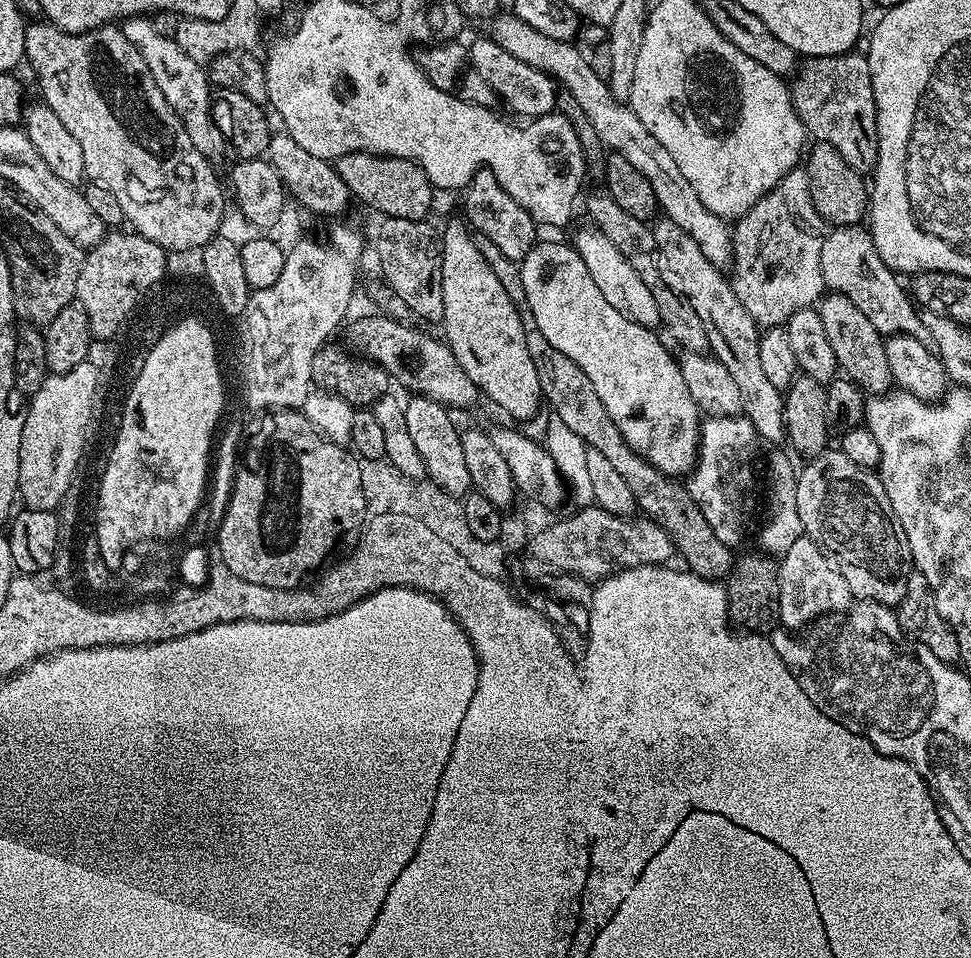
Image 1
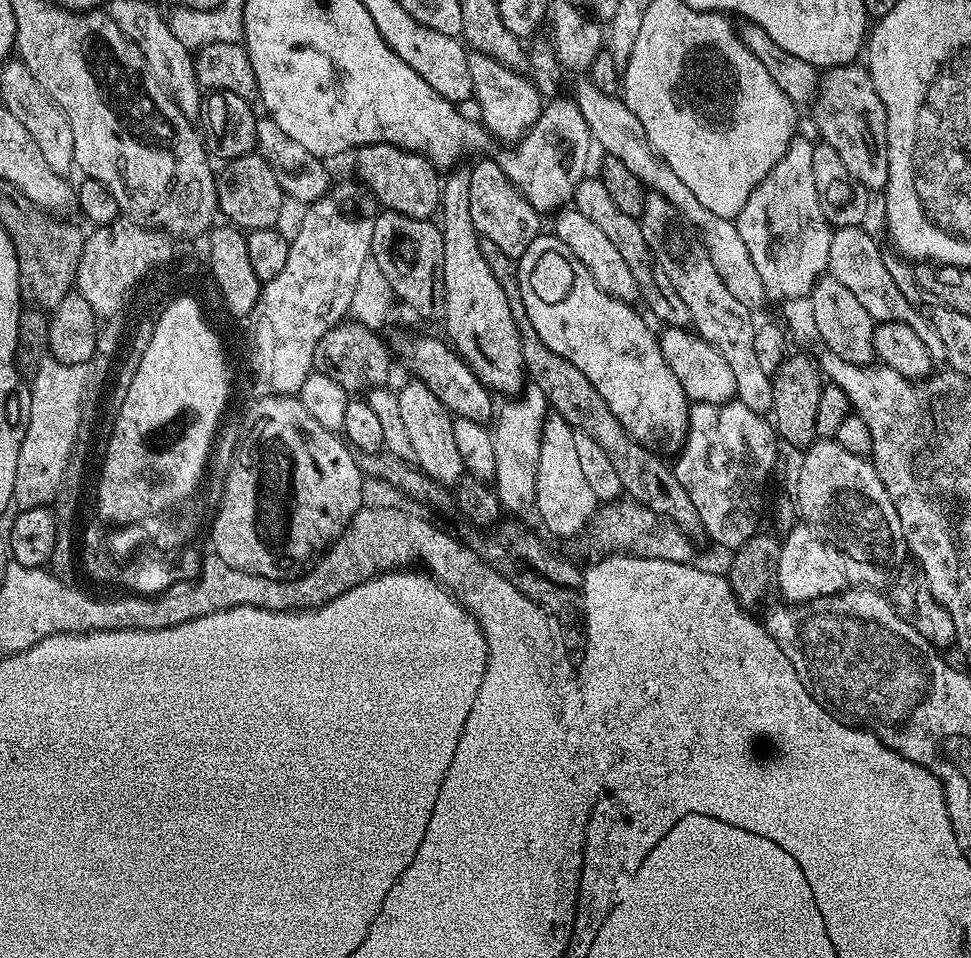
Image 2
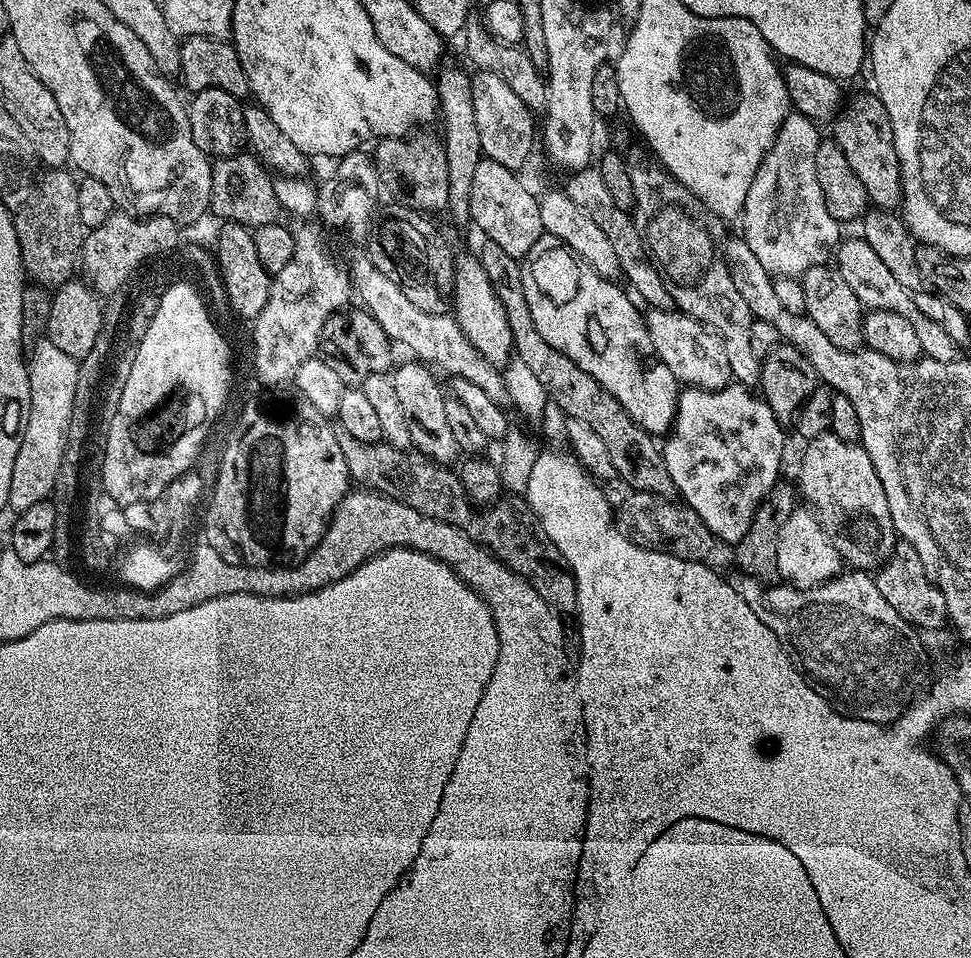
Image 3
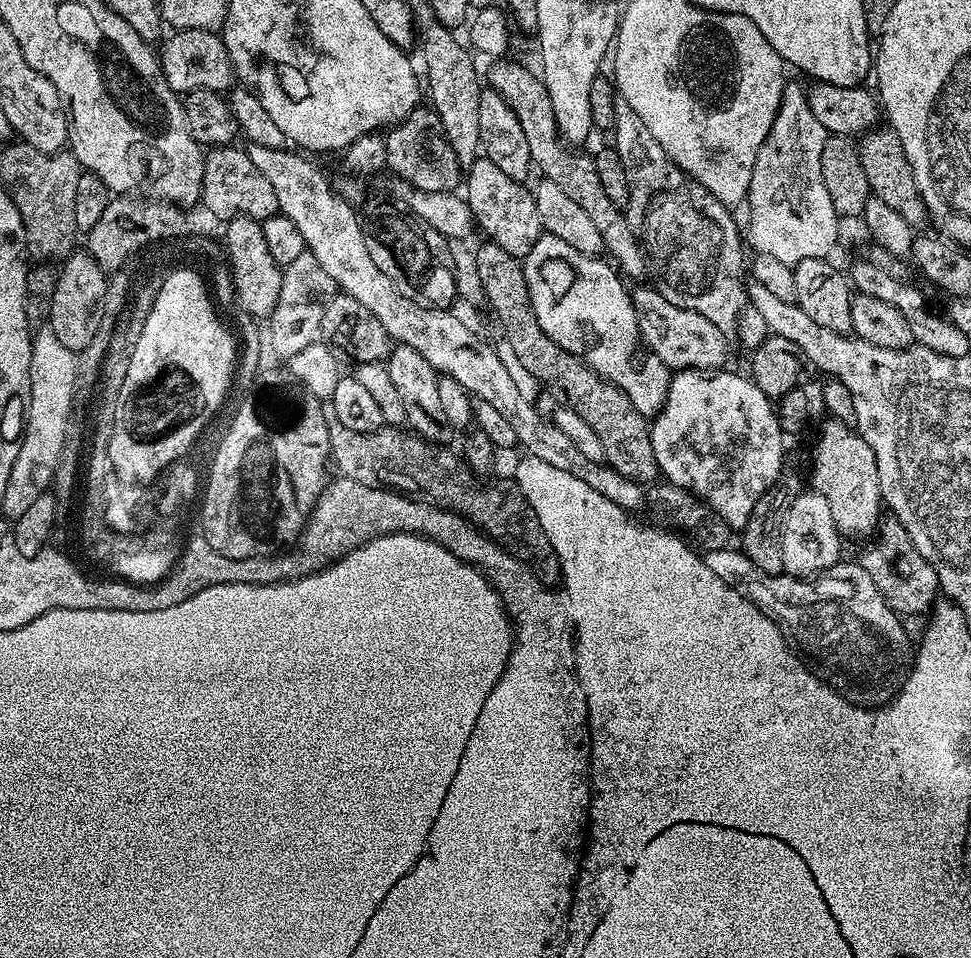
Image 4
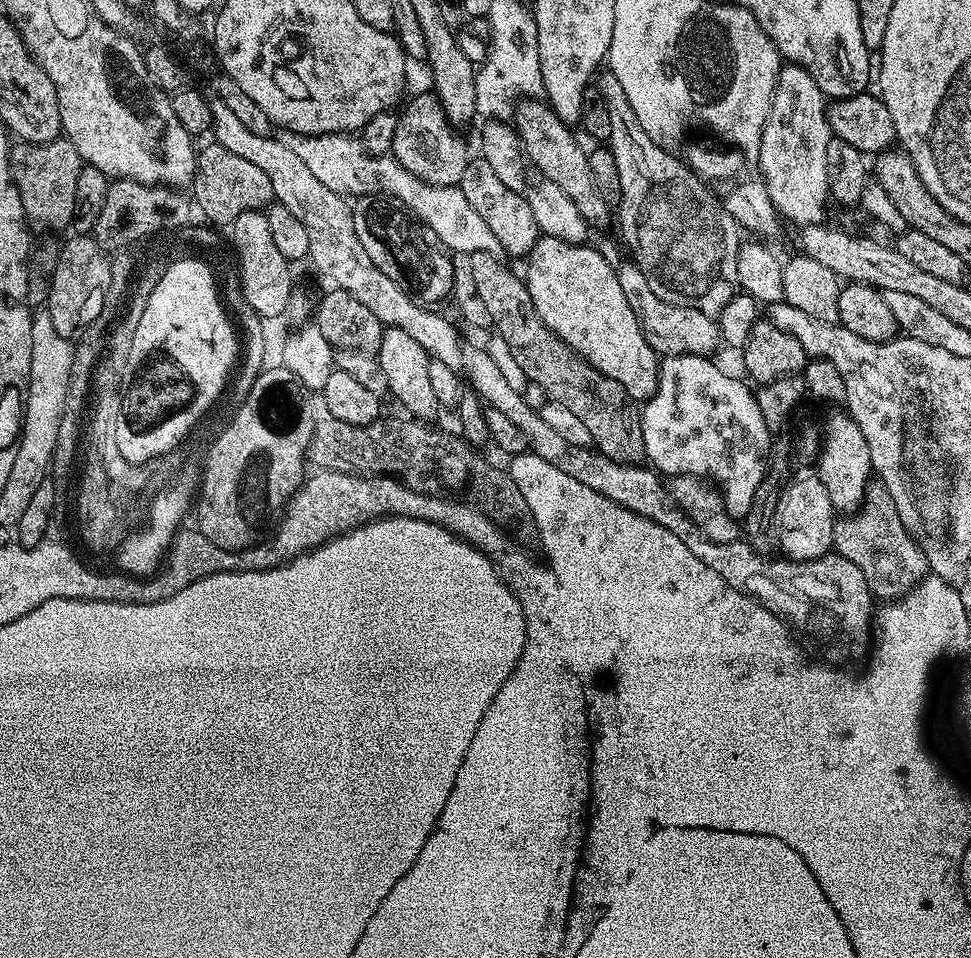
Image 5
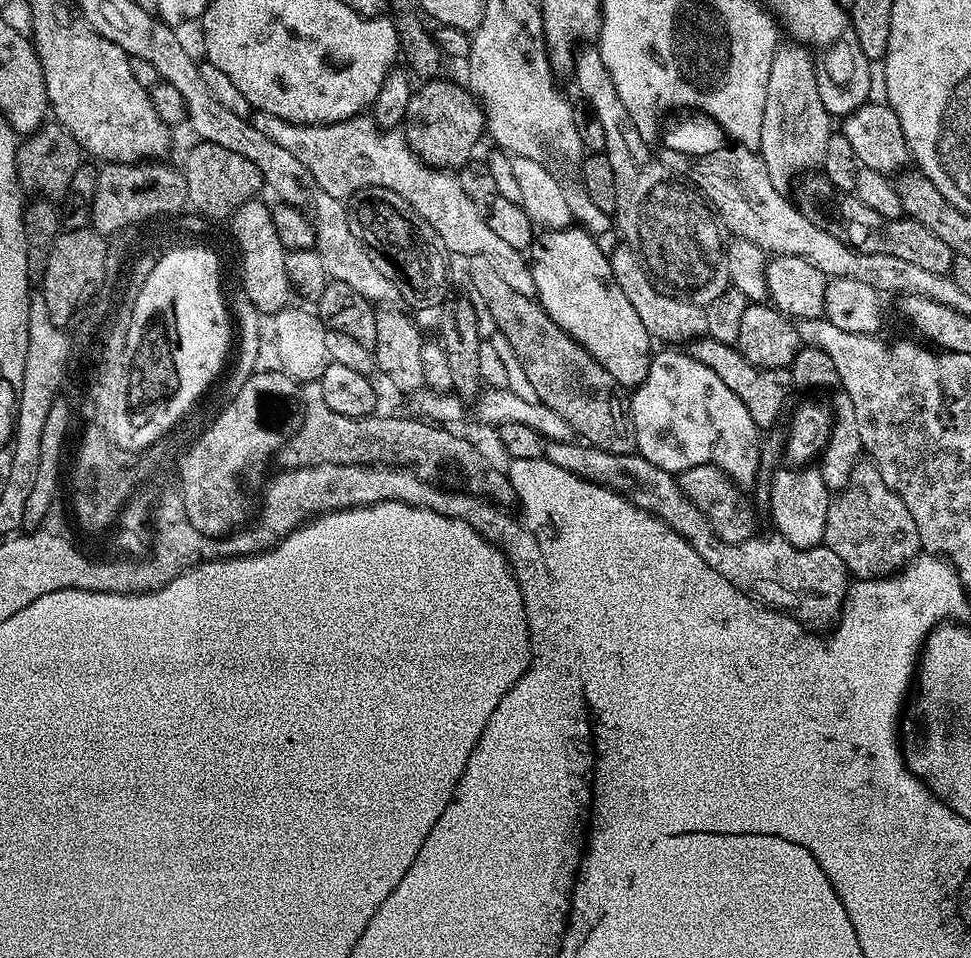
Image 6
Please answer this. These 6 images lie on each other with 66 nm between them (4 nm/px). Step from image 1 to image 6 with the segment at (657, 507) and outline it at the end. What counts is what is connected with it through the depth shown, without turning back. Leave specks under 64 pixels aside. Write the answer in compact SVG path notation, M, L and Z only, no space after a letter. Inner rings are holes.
M470 256L469 285L471 290L476 291L475 299L485 303L487 309L493 314L494 322L497 323L497 333L505 335L510 346L513 347L517 362L530 378L539 403L560 414L572 427L575 435L591 447L606 450L610 454L636 452L636 431L632 421L630 396L626 389L610 375L610 370L606 370L582 345L574 338L570 338L570 334L566 334L566 330L562 330L562 326L558 326L558 322L554 322L554 318L550 318L550 314L546 314L543 306L533 297L518 294L518 290L513 290L506 283L506 278L502 278L494 262L490 262L490 258Z

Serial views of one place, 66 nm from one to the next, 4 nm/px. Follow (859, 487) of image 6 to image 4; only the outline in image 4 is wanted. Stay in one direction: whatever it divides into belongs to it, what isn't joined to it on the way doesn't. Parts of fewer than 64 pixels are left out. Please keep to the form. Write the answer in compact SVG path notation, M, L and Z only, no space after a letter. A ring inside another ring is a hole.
M895 518L881 519L872 542L873 544L858 556L858 563L864 567L866 574L870 574L870 578L874 578L878 594L882 594L885 602L901 617L909 618L908 616L916 616L919 612L927 613L937 603L940 583L934 574L934 566L930 566L930 562L926 562L926 558L918 554L902 522Z

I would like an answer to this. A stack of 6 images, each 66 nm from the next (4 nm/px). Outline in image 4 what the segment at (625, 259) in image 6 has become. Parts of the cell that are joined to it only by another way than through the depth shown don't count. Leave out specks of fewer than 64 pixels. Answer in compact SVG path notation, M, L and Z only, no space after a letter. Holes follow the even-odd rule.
M655 287L631 289L634 310L640 327L640 339L648 351L654 353L670 370L694 368L698 372L720 370L725 367L724 359L728 356L729 337L724 335L710 318L702 318L694 310L686 310L682 306L674 306L674 302L666 302Z

